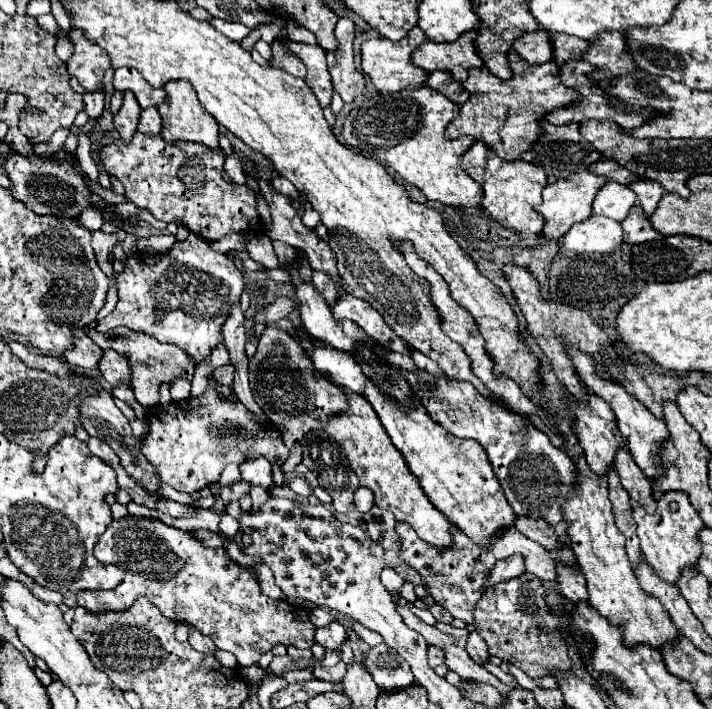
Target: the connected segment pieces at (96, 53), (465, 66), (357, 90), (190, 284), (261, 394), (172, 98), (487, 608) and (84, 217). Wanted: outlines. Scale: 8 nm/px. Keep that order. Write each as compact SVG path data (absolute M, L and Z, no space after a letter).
M71 29L71 39L75 43L75 51L67 61L69 75L77 77L79 83L89 91L101 89L103 73L109 69L107 53L95 43L87 41L79 29Z
M463 33L457 41L453 43L435 43L427 41L427 45L421 45L419 51L413 53L415 65L419 65L425 71L451 71L455 81L465 81L467 71L473 67L483 67L483 59L479 57L475 49L475 37L479 33Z
M341 17L335 27L335 37L339 47L335 51L327 51L327 67L333 79L333 91L339 93L345 103L353 103L365 91L365 75L355 67L353 61L355 23L349 17Z
M189 233L187 241L177 241L167 253L127 255L125 269L117 277L117 289L117 307L99 321L99 331L125 325L163 343L173 343L201 363L223 341L223 321L227 321L231 305L239 303L245 281L227 255L213 251L203 237Z
M267 325L261 333L257 353L249 359L249 383L257 405L267 413L269 421L281 429L285 445L289 447L289 459L283 465L285 473L295 471L303 461L301 439L313 429L323 429L331 413L347 409L347 397L343 397L343 391L337 385L323 381L323 377L315 377L313 361L303 357L297 339L277 325Z
M171 81L171 85L163 87L167 93L167 101L163 101L163 105L159 105L159 113L163 119L163 129L161 129L161 137L167 143L173 141L197 141L203 143L211 149L219 147L219 125L217 121L203 109L201 101L197 99L195 89L191 89L191 83L187 81Z
M523 573L489 587L479 599L479 605L475 605L473 627L485 639L489 655L513 663L535 681L573 667L567 643L559 637L559 633L555 633L555 617L547 613L543 581L531 573Z
M94 208L84 210L78 217L78 221L80 225L83 225L91 232L100 230L103 224L105 224L105 220L103 219L100 210Z

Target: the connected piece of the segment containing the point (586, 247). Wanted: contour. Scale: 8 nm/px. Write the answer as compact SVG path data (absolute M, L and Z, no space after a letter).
M591 215L587 221L575 223L563 237L563 247L577 253L613 253L623 243L621 223L599 215Z

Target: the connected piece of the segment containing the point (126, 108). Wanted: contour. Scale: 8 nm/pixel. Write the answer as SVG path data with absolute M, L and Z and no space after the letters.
M123 93L123 105L119 109L119 113L113 115L113 125L119 131L121 139L129 141L133 137L133 133L137 131L137 121L139 121L139 103L135 101L133 93Z

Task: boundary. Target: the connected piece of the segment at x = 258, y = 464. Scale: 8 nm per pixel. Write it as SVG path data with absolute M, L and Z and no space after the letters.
M267 459L247 461L239 469L241 469L241 479L247 481L251 487L263 487L267 491L275 487L271 485L271 463Z

